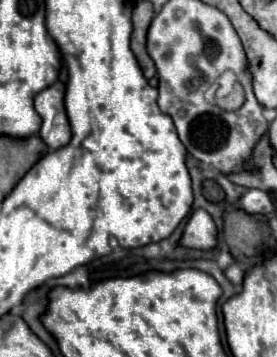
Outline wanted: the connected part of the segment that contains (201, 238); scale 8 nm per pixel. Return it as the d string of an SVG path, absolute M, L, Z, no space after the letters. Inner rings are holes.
M196 210L184 228L180 244L198 250L210 250L216 246L216 242L218 242L218 232L210 214L206 210Z

